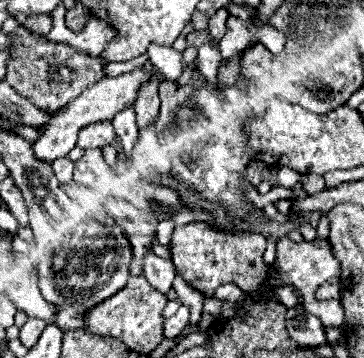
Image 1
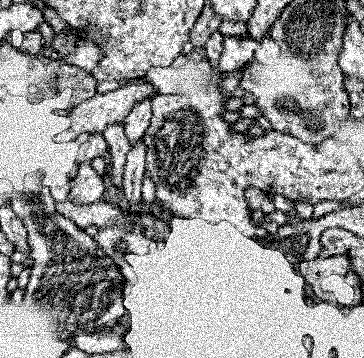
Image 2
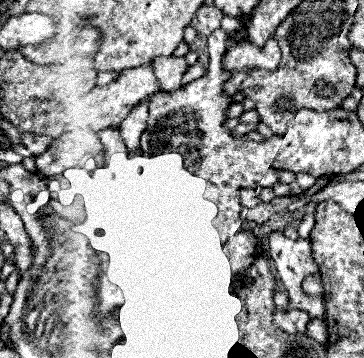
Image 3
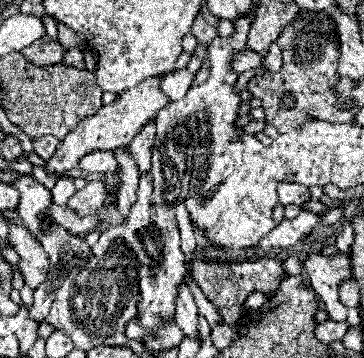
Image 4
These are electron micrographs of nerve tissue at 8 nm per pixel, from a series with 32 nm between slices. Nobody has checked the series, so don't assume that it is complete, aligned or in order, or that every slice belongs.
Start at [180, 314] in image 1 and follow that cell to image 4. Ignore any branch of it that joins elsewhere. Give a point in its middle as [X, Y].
[189, 346]

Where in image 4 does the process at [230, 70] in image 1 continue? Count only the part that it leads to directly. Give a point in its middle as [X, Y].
[244, 79]

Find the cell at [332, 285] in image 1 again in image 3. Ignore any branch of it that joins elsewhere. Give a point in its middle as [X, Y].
[313, 286]

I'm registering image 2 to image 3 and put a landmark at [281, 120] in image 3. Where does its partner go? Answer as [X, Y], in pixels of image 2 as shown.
[285, 118]

